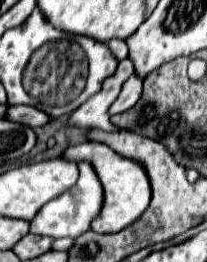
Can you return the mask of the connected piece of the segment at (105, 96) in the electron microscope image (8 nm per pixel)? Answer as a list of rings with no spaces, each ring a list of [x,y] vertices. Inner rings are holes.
[[[129,59],[121,61],[117,65],[117,71],[103,81],[101,91],[95,93],[91,99],[87,99],[87,103],[83,103],[77,111],[71,113],[69,123],[77,127],[97,127],[107,133],[121,131],[111,125],[108,109],[117,99],[123,83],[131,77],[131,73],[133,73],[133,63],[129,63]]]

